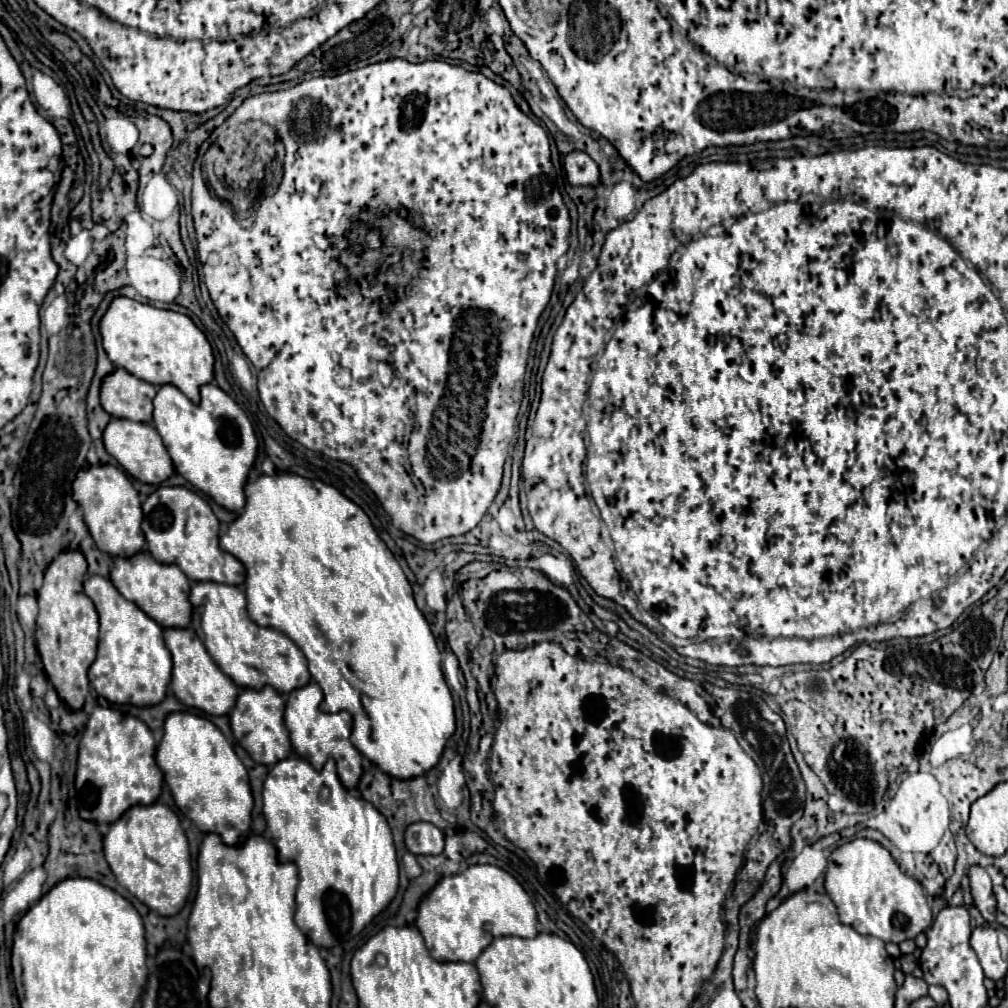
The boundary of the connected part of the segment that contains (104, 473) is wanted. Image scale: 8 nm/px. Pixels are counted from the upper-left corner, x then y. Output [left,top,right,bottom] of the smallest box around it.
[72,464,144,556]

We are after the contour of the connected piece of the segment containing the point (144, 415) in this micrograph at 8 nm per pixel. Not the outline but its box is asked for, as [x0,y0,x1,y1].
[100,368,158,422]

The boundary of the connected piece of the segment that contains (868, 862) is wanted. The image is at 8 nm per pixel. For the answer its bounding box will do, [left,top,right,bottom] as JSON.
[824,838,933,944]

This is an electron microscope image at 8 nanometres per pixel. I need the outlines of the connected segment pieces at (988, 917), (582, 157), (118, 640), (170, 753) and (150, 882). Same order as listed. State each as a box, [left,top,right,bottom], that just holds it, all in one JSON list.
[[968,866,996,922],[563,152,600,186],[84,576,172,704],[156,712,252,844],[104,804,192,916]]

